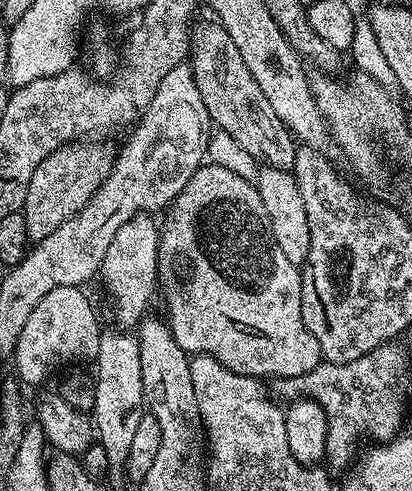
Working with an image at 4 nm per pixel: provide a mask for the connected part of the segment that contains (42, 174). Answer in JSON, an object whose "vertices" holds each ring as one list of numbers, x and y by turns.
{"vertices":[[75,141,57,147,40,165,36,165,36,173,32,173,32,181,26,186,26,196,22,202,22,216,26,222,26,238,37,241,48,237,48,233,60,229,68,217,72,217,104,185,114,167,115,152,110,152,106,143,90,143,94,141]]}

